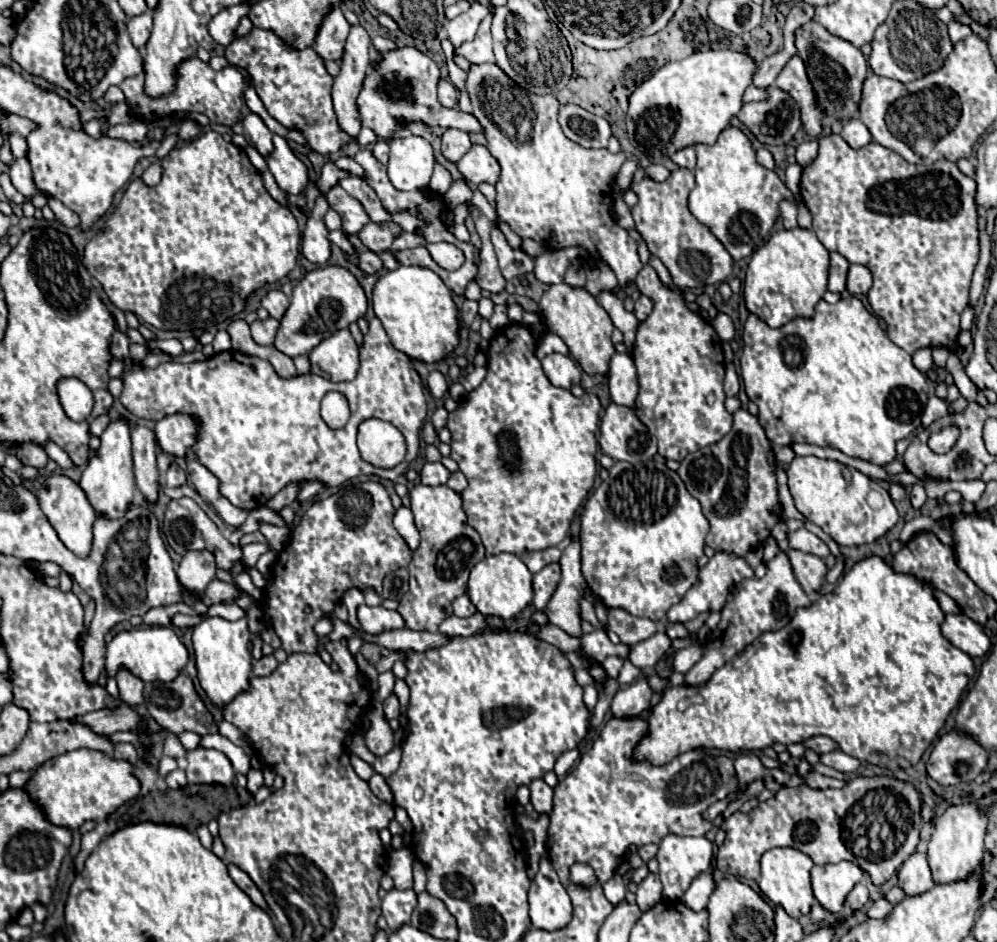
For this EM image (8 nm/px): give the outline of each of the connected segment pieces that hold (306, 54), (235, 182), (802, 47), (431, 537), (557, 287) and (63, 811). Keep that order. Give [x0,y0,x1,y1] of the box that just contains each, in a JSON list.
[[224,28,354,156],[84,132,300,330],[794,20,868,122],[398,484,484,632],[540,284,614,374],[28,748,140,828]]

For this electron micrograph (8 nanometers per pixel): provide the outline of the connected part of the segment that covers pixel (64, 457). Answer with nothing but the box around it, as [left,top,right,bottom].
[42,440,74,468]

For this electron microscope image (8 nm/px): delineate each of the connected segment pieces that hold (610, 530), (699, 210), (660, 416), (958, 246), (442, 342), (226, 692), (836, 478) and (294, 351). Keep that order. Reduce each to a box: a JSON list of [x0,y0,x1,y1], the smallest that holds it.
[[580,456,708,620],[688,128,792,260],[630,264,732,462],[800,134,980,354],[372,266,458,362],[192,616,252,706],[788,456,898,546],[274,266,366,358]]

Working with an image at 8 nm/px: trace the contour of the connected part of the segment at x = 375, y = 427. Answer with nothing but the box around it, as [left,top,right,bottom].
[358,420,406,468]

